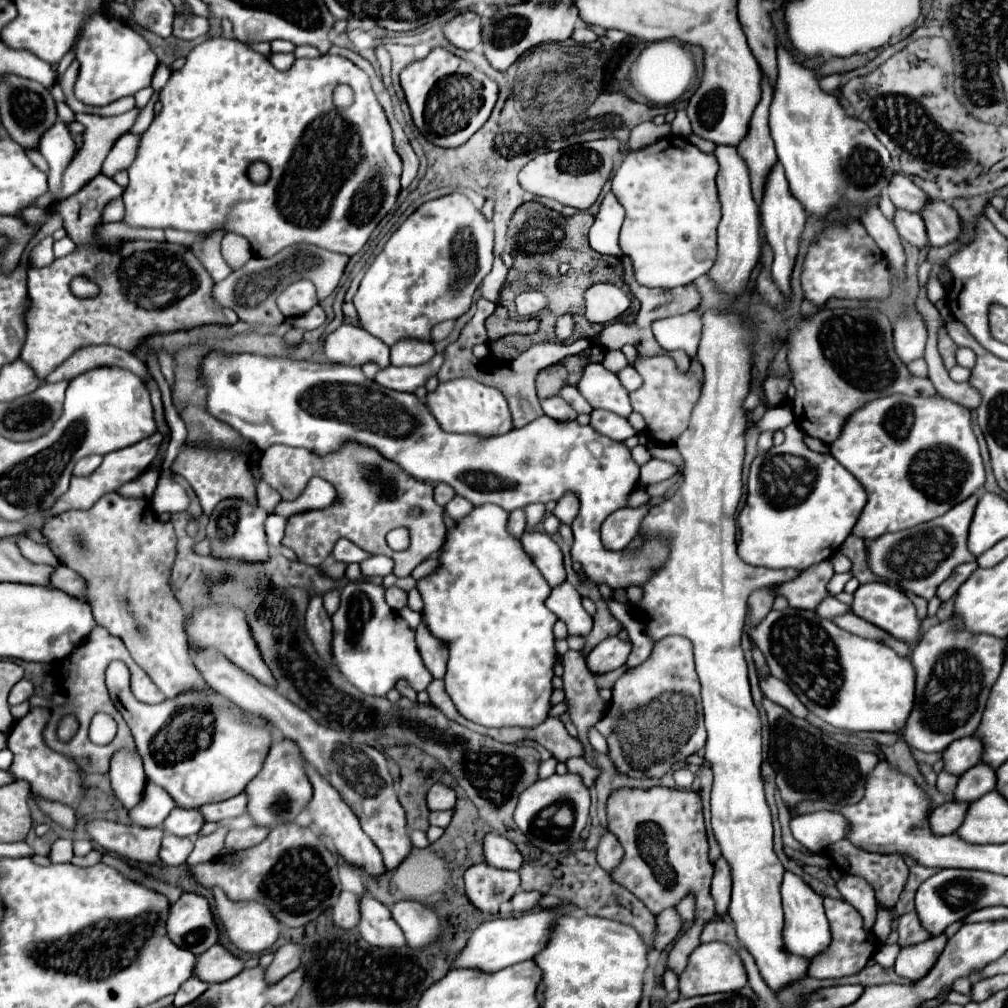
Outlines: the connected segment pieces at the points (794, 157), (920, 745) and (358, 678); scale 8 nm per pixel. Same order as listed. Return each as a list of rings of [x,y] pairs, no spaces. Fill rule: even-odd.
[[[777,48],[777,62],[779,62],[779,78],[773,92],[771,102],[771,116],[769,128],[771,138],[777,148],[777,158],[785,168],[785,176],[789,178],[789,188],[793,196],[803,204],[805,212],[817,218],[825,218],[831,210],[845,202],[853,204],[867,204],[875,200],[885,186],[889,186],[895,170],[891,164],[891,154],[887,148],[877,140],[877,136],[865,126],[865,122],[847,116],[835,96],[825,94],[819,88],[815,74],[803,66],[799,66],[793,56],[785,48]]]
[[[955,618],[939,622],[921,638],[911,656],[917,674],[915,704],[903,728],[903,740],[909,748],[943,752],[951,742],[977,730],[989,690],[1005,662],[1001,650],[1005,650],[1005,640],[985,634],[969,634]],[[955,624],[959,626],[957,632],[953,632]]]
[[[349,582],[349,584],[345,584],[345,588],[341,592],[341,608],[331,616],[331,620],[333,620],[333,658],[335,658],[335,666],[363,694],[385,696],[389,690],[393,690],[397,686],[397,680],[407,680],[407,684],[413,690],[421,692],[433,680],[431,672],[423,664],[423,658],[417,650],[415,632],[409,628],[409,624],[401,616],[397,616],[389,610],[389,606],[385,602],[383,584],[373,584],[373,582]]]

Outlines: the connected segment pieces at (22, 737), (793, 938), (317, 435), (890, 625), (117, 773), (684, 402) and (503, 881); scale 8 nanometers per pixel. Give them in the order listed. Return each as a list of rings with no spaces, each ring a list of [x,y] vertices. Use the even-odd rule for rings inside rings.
[[[29,710],[29,714],[25,718],[21,718],[19,722],[13,724],[11,734],[9,734],[9,750],[13,752],[13,764],[11,764],[11,772],[19,778],[19,780],[27,780],[31,784],[33,794],[47,798],[47,800],[57,800],[63,804],[77,804],[77,800],[81,798],[81,782],[79,782],[79,768],[73,760],[63,758],[63,754],[53,752],[51,748],[45,746],[43,742],[43,728],[47,724],[49,718],[49,710]]]
[[[785,872],[783,886],[781,886],[781,898],[783,898],[783,912],[785,912],[785,928],[783,928],[783,942],[785,950],[805,958],[811,962],[815,956],[825,952],[831,942],[829,924],[823,912],[823,898],[815,894],[799,876]]]
[[[209,354],[203,364],[203,378],[209,390],[207,410],[215,418],[221,418],[223,422],[231,424],[245,440],[255,444],[261,452],[273,444],[285,444],[295,448],[307,448],[309,452],[327,456],[337,452],[347,442],[357,442],[361,446],[377,450],[383,458],[389,458],[417,480],[445,482],[453,486],[459,496],[467,498],[475,506],[497,504],[507,512],[523,508],[531,502],[545,504],[549,500],[557,500],[563,492],[573,490],[579,496],[581,510],[571,524],[575,536],[571,556],[575,562],[581,564],[585,576],[591,578],[595,584],[605,582],[613,590],[639,586],[667,558],[667,546],[661,538],[647,538],[639,552],[611,552],[603,548],[599,528],[611,512],[627,506],[627,496],[639,480],[639,466],[631,458],[631,450],[625,446],[625,442],[605,438],[591,426],[581,426],[575,420],[565,424],[541,416],[519,430],[509,430],[507,434],[485,440],[473,434],[451,434],[441,430],[427,406],[415,394],[385,390],[383,386],[377,386],[377,382],[367,380],[361,368],[341,366],[333,362],[265,358],[255,354]]]
[[[871,582],[871,584],[859,586],[853,596],[855,596],[855,600],[853,600],[853,614],[857,614],[859,618],[865,618],[867,622],[873,622],[875,626],[881,626],[883,630],[887,630],[895,638],[907,640],[907,644],[911,644],[915,640],[921,622],[915,616],[913,602],[909,600],[909,596],[903,590],[887,586],[885,582]]]
[[[129,750],[117,752],[113,756],[109,778],[111,778],[111,788],[117,800],[123,804],[123,808],[131,810],[133,806],[137,806],[147,784],[145,772],[141,766],[141,756]]]
[[[639,358],[635,362],[637,372],[643,378],[641,390],[635,390],[631,396],[631,406],[635,412],[643,414],[647,422],[647,434],[659,444],[673,444],[689,424],[691,408],[699,400],[699,380],[695,376],[681,374],[675,368],[671,358]]]
[[[489,864],[471,866],[465,872],[465,896],[485,914],[497,914],[501,900],[511,900],[519,884],[521,878],[517,872],[497,870]]]

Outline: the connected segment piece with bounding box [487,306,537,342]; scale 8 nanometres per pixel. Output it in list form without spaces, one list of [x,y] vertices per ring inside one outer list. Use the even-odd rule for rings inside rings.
[[[497,306],[495,314],[487,320],[489,342],[495,342],[507,334],[523,334],[523,332],[537,332],[537,318],[525,320],[511,320],[503,306]]]

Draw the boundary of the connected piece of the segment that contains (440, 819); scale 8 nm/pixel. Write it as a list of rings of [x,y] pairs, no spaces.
[[[451,808],[451,810],[437,810],[437,812],[431,812],[429,822],[431,822],[433,826],[447,828],[449,822],[451,822],[451,818],[453,818],[453,808]]]

